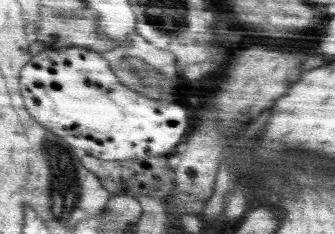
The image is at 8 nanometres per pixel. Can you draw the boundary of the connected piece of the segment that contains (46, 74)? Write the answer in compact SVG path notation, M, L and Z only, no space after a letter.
M90 49L42 51L23 71L21 84L30 114L62 138L79 158L94 155L104 161L124 161L164 155L191 130L193 116L185 105L154 101L124 87L108 61Z

